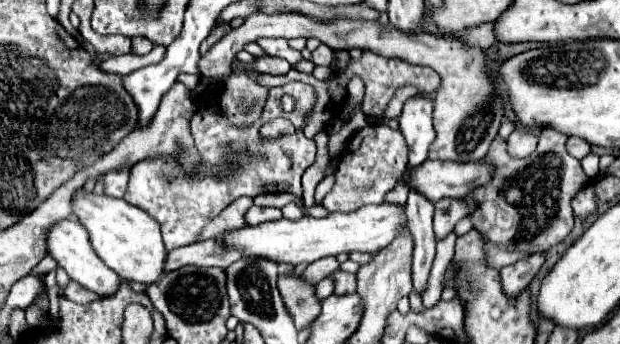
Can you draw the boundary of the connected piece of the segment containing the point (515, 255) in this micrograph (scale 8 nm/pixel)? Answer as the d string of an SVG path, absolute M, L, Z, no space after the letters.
M542 130L538 148L526 158L512 158L506 150L506 140L500 136L492 142L486 158L496 168L494 178L466 196L468 202L478 202L470 218L486 240L488 264L492 268L500 270L530 252L544 252L562 242L574 228L570 202L588 184L588 176L580 162L566 152L566 140L568 136L562 132Z

